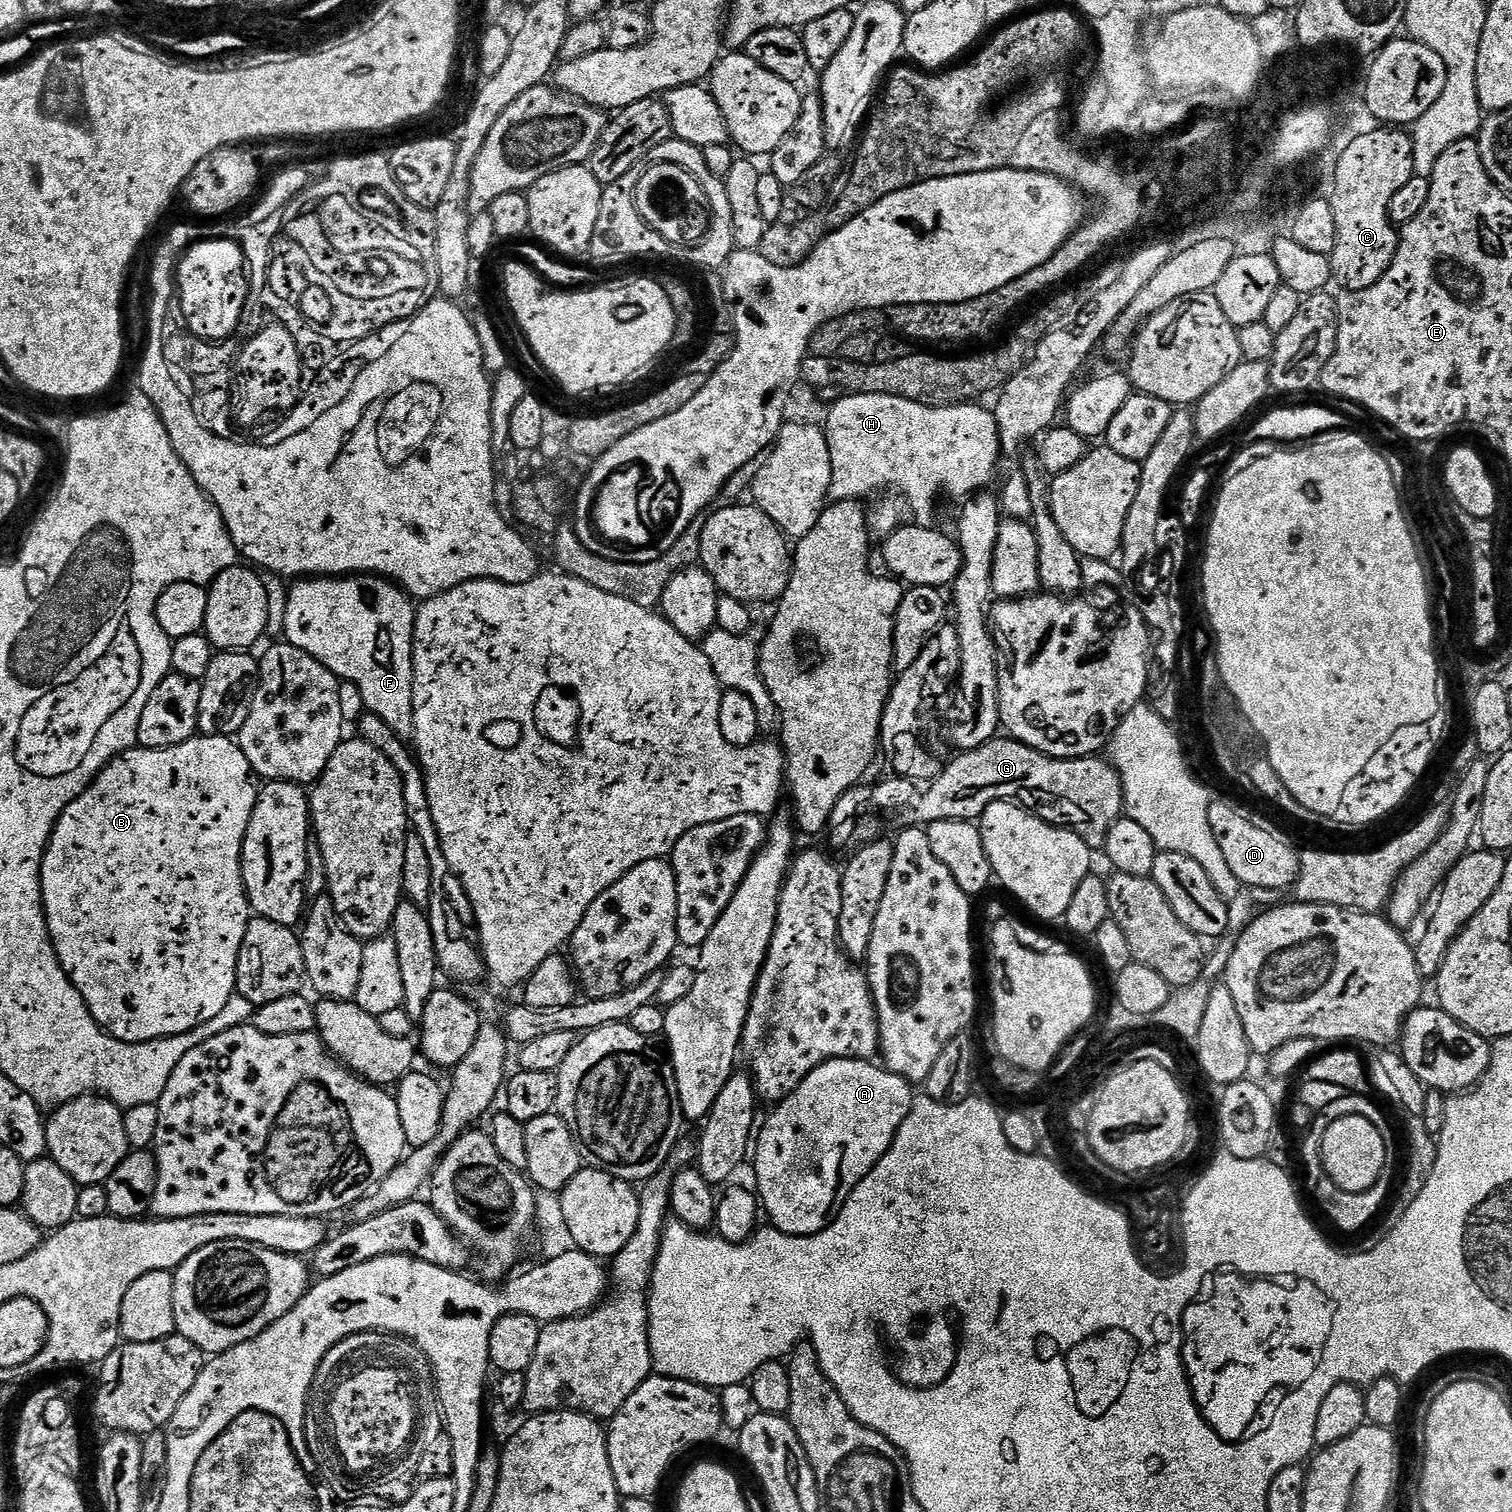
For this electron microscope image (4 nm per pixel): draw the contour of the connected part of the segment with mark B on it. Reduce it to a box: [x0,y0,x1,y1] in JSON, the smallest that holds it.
[40,734,257,1044]

